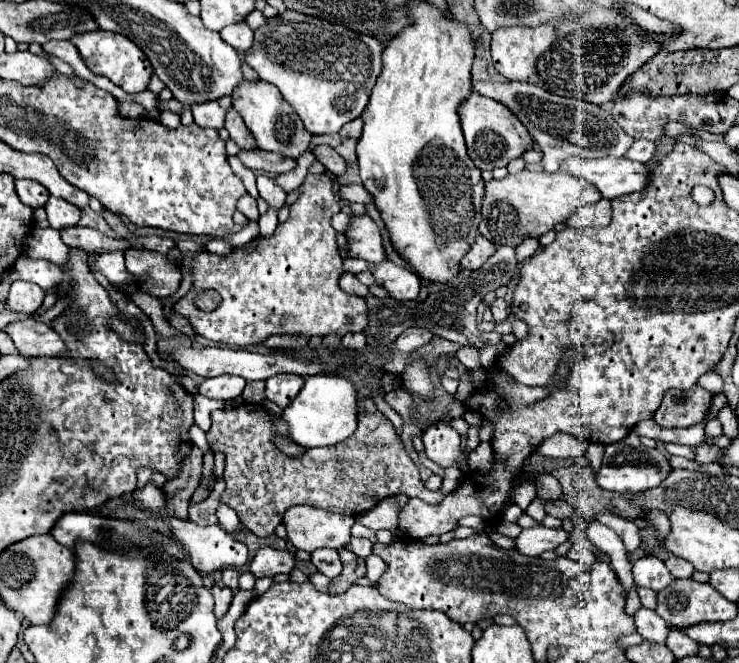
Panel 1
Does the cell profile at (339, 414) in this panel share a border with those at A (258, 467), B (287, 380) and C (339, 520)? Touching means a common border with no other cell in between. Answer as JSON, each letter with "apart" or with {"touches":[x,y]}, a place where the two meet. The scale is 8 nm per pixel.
{"A":{"touches":[337,442]},"B":{"touches":[295,396]},"C":"apart"}

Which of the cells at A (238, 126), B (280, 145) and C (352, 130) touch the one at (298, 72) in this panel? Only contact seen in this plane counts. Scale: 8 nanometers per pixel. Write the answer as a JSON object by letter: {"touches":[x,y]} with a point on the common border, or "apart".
{"A":"apart","B":{"touches":[289,104]},"C":{"touches":[348,122]}}

